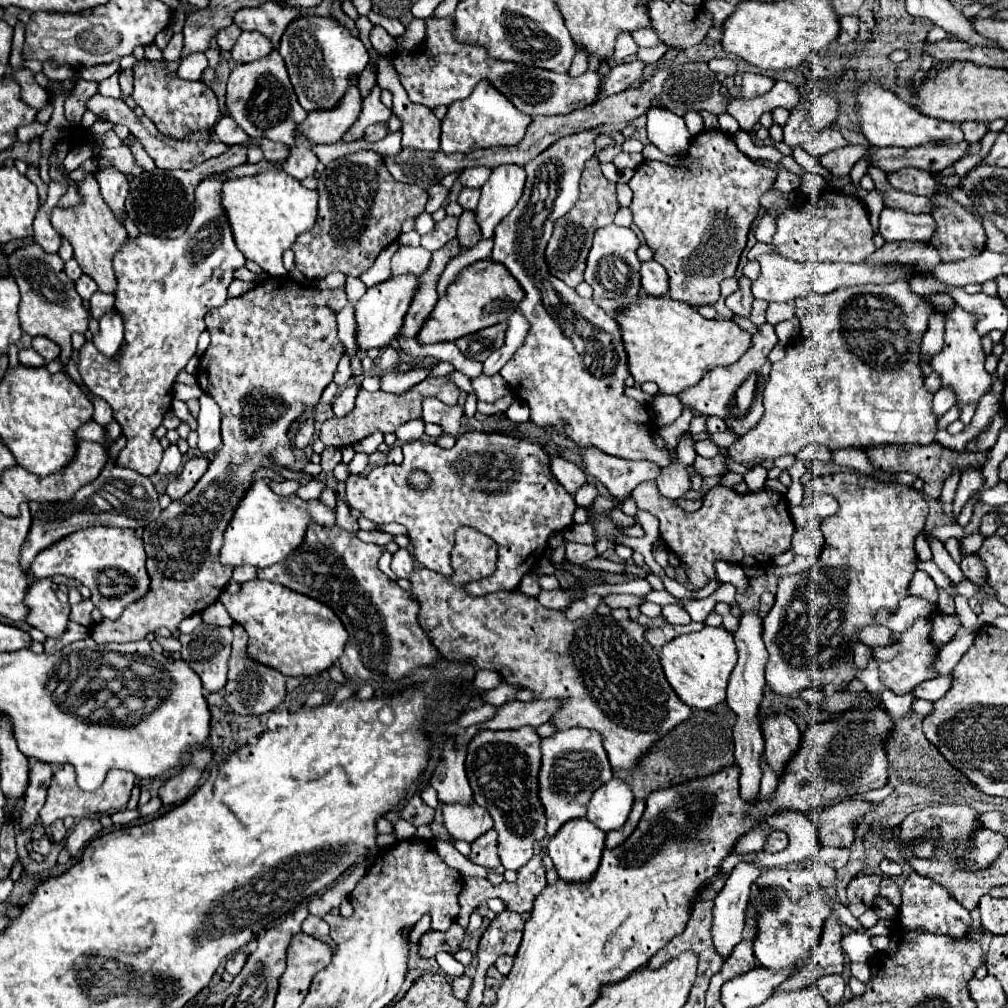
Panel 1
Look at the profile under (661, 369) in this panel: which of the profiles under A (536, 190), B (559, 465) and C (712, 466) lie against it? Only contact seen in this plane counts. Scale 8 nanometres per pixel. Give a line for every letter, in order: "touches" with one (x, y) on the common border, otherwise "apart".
A: touches (623, 343)
B: apart
C: apart

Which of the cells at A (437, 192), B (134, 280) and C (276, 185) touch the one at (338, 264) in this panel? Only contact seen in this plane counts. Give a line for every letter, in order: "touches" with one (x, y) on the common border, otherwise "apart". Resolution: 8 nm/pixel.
A: touches (426, 200)
B: apart
C: touches (315, 220)

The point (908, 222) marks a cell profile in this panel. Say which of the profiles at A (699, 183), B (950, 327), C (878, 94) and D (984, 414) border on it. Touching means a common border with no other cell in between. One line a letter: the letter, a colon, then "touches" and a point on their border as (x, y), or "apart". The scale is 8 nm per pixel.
A: apart
B: apart
C: apart
D: apart

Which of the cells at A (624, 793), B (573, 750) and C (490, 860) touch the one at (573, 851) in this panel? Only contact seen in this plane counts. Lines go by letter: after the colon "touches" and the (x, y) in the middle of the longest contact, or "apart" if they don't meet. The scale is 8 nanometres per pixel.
A: touches (594, 825)
B: touches (564, 823)
C: apart

